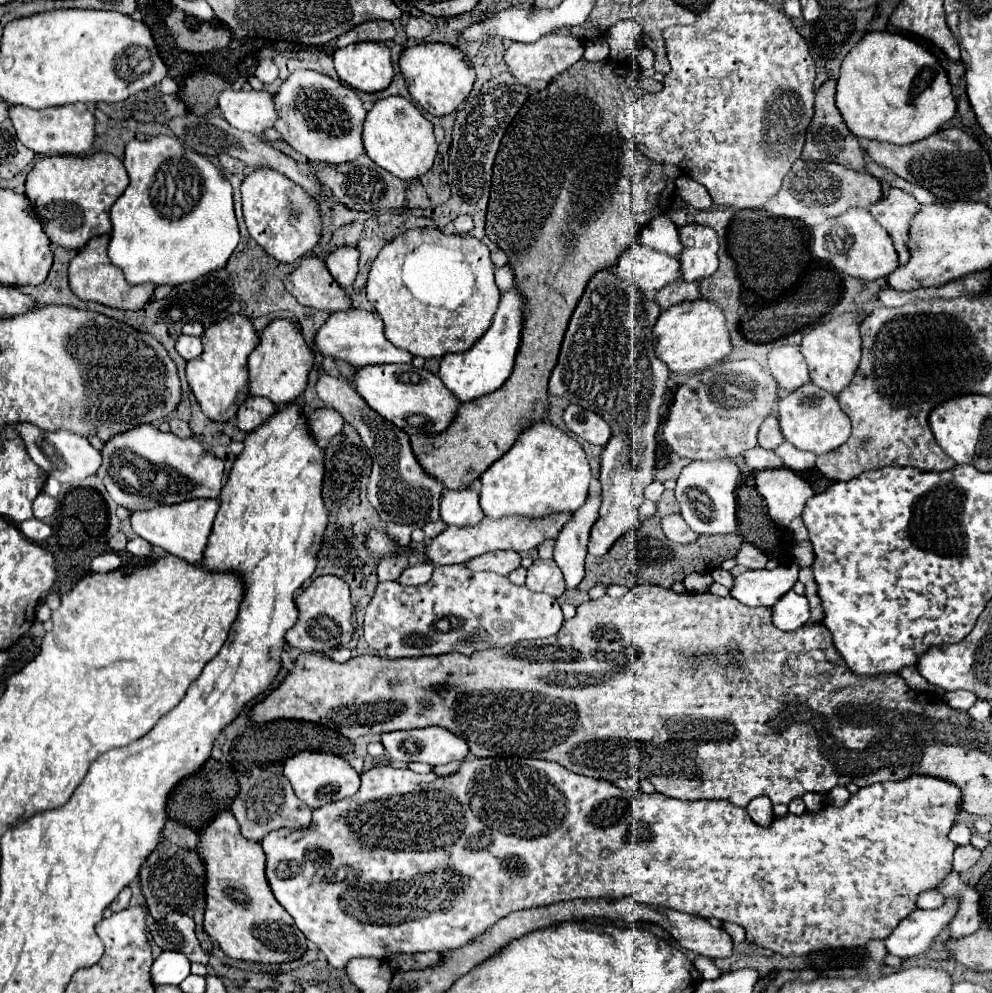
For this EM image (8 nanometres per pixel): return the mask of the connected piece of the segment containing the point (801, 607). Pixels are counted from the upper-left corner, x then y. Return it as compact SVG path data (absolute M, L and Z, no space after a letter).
M786 592L774 606L772 606L772 622L778 630L794 632L802 628L810 620L810 608L806 596L798 596L796 592Z

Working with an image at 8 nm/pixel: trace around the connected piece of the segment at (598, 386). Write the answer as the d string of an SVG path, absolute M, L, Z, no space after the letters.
M612 268L598 270L588 282L584 296L580 298L572 320L568 324L558 364L550 376L548 392L554 396L562 396L570 402L580 404L582 408L602 416L610 428L612 438L604 446L602 462L600 462L600 484L602 484L602 506L600 518L592 526L588 554L604 556L610 546L638 526L638 510L644 502L644 488L654 480L654 464L656 464L656 432L664 418L664 394L668 380L668 366L654 352L654 334L652 328L660 316L662 308L650 300L646 300L644 292L630 284L628 280L620 280Z

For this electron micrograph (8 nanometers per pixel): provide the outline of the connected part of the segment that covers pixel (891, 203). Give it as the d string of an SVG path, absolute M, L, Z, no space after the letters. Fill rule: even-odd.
M892 188L884 200L878 200L870 208L870 214L890 232L901 265L906 264L908 260L908 250L906 250L908 222L910 216L916 214L916 210L918 210L916 198L900 188Z

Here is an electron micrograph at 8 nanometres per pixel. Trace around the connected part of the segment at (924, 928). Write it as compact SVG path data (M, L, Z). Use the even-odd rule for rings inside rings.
M946 900L946 904L936 910L914 910L884 940L888 954L902 960L924 954L930 948L932 940L940 934L940 930L950 924L956 908L956 900Z

